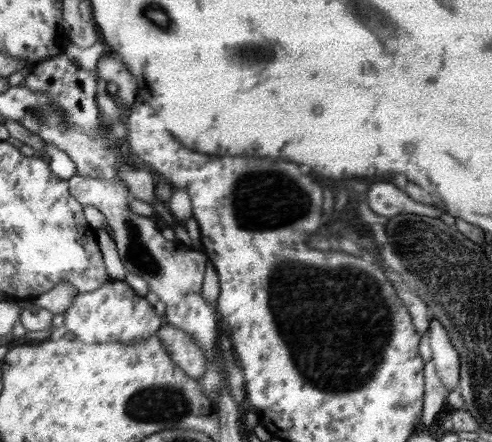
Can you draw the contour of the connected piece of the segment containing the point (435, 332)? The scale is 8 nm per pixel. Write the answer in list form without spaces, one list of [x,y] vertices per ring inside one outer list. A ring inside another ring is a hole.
[[[431,318],[430,327],[427,331],[431,351],[433,352],[432,364],[442,379],[444,386],[450,391],[458,389],[460,379],[460,360],[458,351],[450,344],[442,324]]]

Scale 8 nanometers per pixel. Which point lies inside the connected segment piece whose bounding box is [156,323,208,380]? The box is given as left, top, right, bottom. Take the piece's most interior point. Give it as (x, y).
(184, 351)

